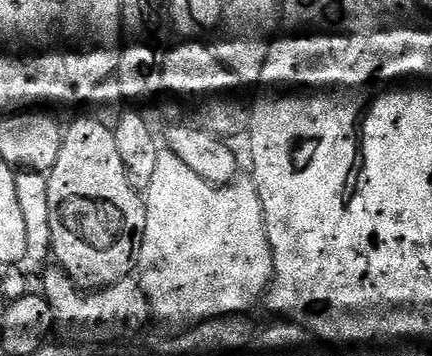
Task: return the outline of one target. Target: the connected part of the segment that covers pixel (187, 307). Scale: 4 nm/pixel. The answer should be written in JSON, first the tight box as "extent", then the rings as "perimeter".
{"extent":[135,149,273,327],"perimeter":[[[163,149],[151,185],[143,191],[143,196],[147,207],[147,231],[143,231],[135,273],[156,320],[158,317],[169,325],[192,327],[214,317],[248,314],[248,309],[264,298],[273,280],[273,252],[267,239],[261,200],[252,180],[237,179],[232,184],[213,185],[195,175],[177,155]]]}

